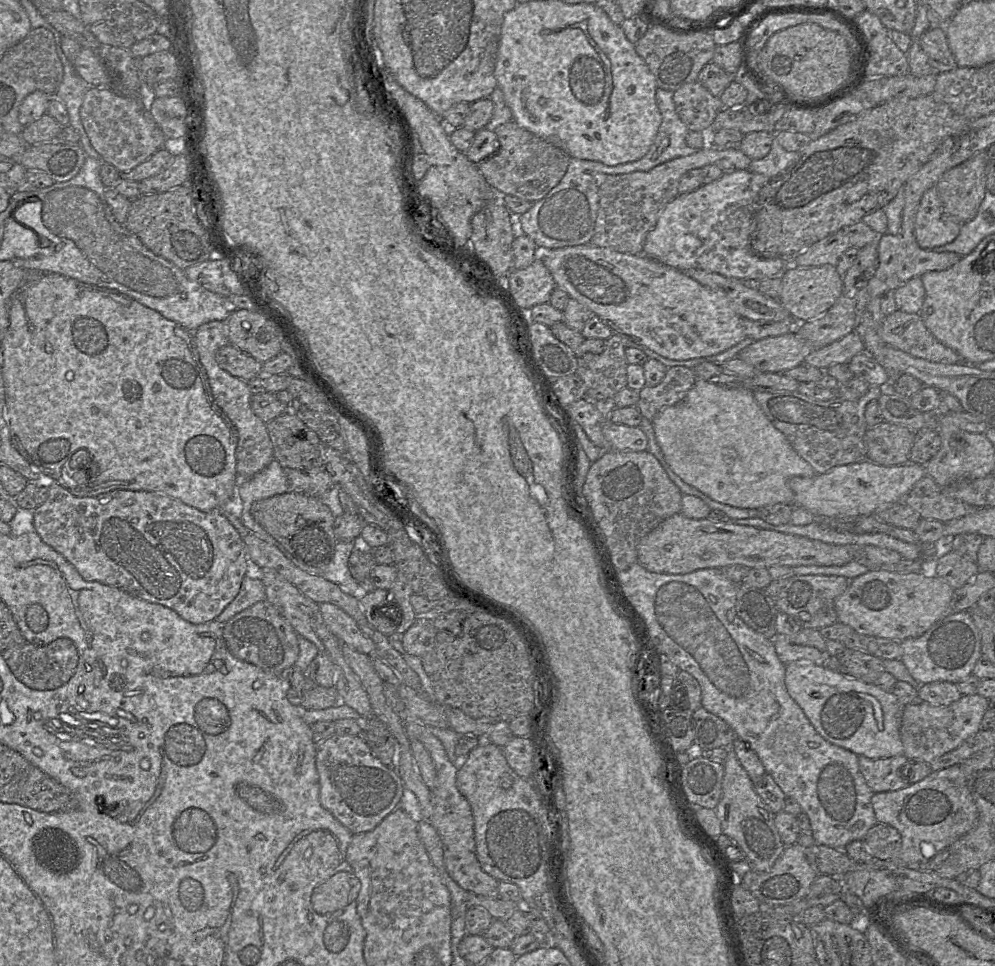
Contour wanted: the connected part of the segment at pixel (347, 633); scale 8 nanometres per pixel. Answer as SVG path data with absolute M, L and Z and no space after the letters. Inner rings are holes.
M318 603L328 629L343 644L366 655L374 655L375 643L358 627L356 621L332 603Z

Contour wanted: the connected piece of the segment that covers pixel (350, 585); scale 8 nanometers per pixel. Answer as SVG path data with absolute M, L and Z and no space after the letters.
M338 541L331 561L322 571L325 579L337 584L348 594L359 592L359 581L353 578L349 570L349 557L360 545L359 541Z

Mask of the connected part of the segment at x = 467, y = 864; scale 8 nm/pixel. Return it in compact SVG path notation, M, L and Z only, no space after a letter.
M404 721L404 727L409 739L416 739L420 741L429 752L436 770L436 780L434 788L431 791L432 800L432 818L425 820L429 822L438 832L444 851L444 862L450 877L465 891L487 898L499 897L499 881L488 875L483 869L477 859L476 846L474 838L474 819L471 807L466 798L459 792L457 788L457 768L449 761L447 753L442 743L429 732L428 727L416 721Z

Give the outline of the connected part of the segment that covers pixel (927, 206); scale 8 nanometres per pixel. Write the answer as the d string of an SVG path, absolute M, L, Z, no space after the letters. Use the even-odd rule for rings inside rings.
M935 186L923 194L914 227L918 246L932 250L955 240L962 224L945 212Z

